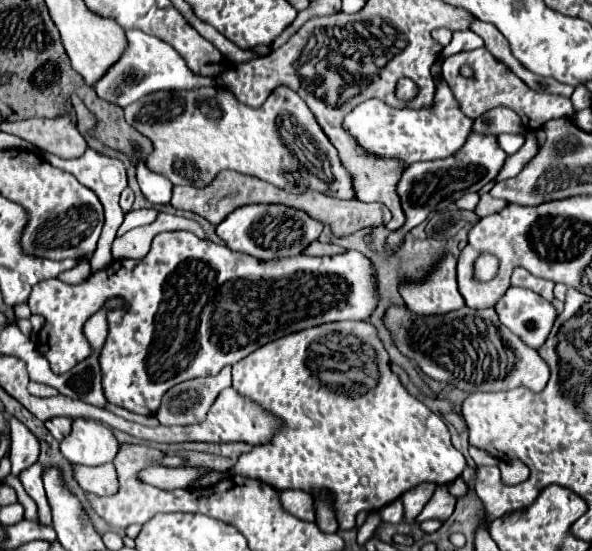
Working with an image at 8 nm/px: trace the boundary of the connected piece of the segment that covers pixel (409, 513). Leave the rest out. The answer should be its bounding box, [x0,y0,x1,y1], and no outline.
[402,484,437,524]

